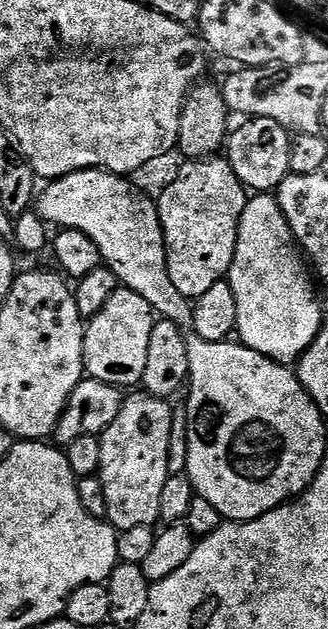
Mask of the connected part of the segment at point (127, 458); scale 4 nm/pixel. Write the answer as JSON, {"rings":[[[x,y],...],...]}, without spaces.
{"rings":[[[139,392],[123,401],[120,412],[112,424],[100,435],[100,468],[96,477],[104,486],[106,501],[105,521],[121,532],[128,528],[154,526],[160,519],[160,495],[164,484],[170,479],[168,468],[169,436],[175,411],[170,410],[171,403],[165,398],[156,398],[152,394]]]}

